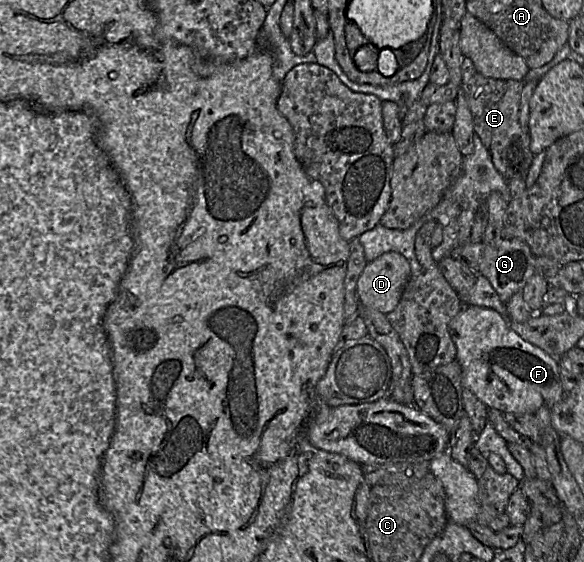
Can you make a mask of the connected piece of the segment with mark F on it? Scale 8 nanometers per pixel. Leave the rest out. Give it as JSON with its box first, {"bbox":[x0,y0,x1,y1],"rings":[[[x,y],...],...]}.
{"bbox":[448,305,565,414],"rings":[[[464,305],[448,324],[448,330],[456,347],[462,386],[475,394],[488,409],[497,409],[503,413],[536,414],[541,407],[551,409],[565,396],[560,381],[559,360],[521,338],[510,328],[507,316],[490,308]]]}

